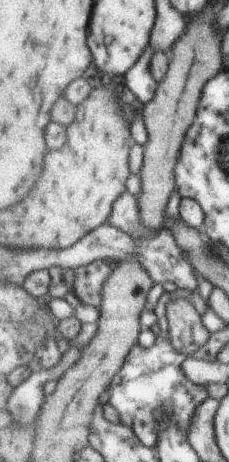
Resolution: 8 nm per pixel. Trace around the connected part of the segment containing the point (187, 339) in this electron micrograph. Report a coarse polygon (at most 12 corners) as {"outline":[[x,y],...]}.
{"outline":[[189,298],[168,305],[174,348],[201,349],[211,332]]}

